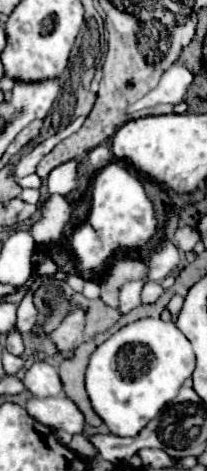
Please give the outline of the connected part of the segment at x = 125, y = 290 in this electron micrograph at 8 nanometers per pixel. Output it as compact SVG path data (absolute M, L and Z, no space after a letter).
M130 281L120 291L120 313L128 313L140 305L140 291L146 281Z

